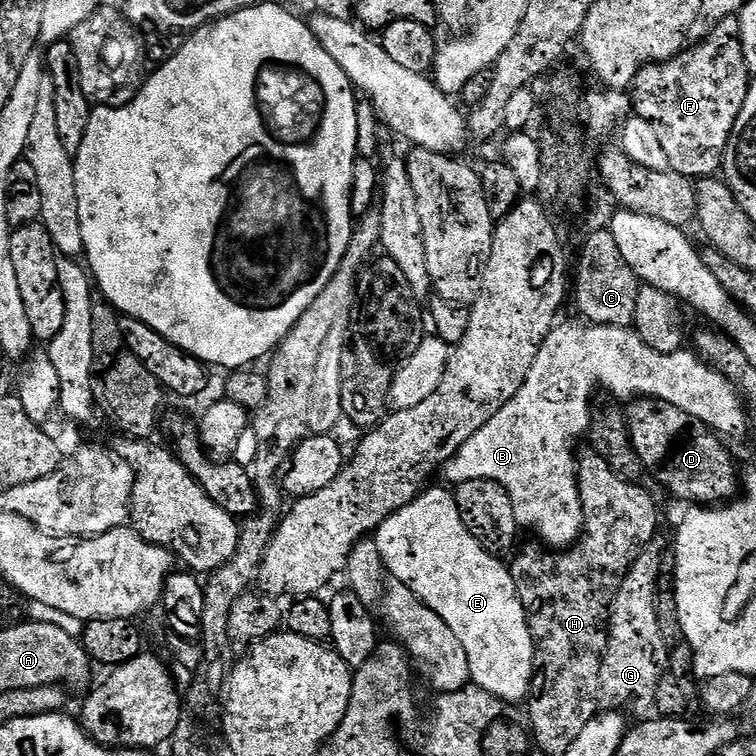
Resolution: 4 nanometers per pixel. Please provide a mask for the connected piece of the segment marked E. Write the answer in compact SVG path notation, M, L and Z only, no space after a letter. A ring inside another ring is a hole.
M447 487L431 488L421 491L412 503L386 518L386 522L376 529L374 539L387 575L410 586L423 604L430 606L430 610L434 610L434 614L454 630L458 642L462 642L466 650L466 658L470 658L471 683L475 687L494 694L499 700L527 701L536 666L536 647L514 586L511 567L501 557L490 555L472 537L470 530L466 530L462 514L458 514L455 495Z

